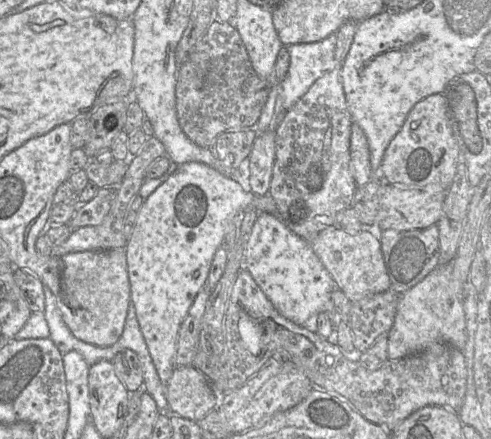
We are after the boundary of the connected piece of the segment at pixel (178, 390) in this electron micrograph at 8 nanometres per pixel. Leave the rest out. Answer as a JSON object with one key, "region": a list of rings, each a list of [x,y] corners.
{"region":[[[193,366],[175,367],[166,384],[170,412],[195,422],[218,407],[218,396],[205,374]]]}

